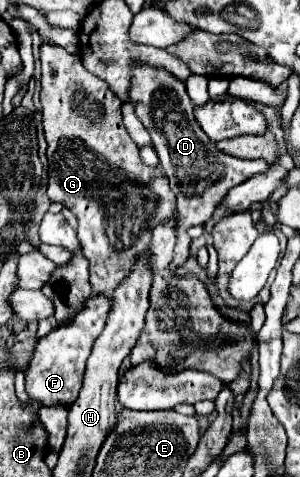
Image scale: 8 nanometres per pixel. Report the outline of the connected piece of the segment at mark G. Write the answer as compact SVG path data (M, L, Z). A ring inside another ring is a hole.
M42 44L42 46L40 46L40 62L42 71L42 94L40 94L40 100L42 100L42 124L44 124L46 142L48 142L48 162L50 162L50 166L48 166L48 176L50 176L50 180L48 180L48 196L50 196L52 202L60 202L64 208L72 210L72 214L78 218L78 224L80 224L80 226L78 226L78 240L80 240L80 244L82 244L82 254L84 254L84 256L88 258L88 262L90 262L90 284L92 284L92 290L94 290L94 292L102 292L102 294L112 294L112 290L130 274L130 268L132 268L134 258L136 258L142 250L148 248L152 230L154 230L162 220L166 220L166 218L174 212L174 208L176 208L176 196L174 196L174 192L172 192L172 188L170 188L170 182L166 180L166 176L164 176L164 172L162 172L160 168L150 168L150 166L142 164L142 158L140 158L140 152L138 152L138 144L130 138L130 134L126 132L126 126L122 124L122 112L120 112L122 102L118 100L118 96L114 96L114 92L110 92L110 86L108 86L104 80L100 80L98 76L90 74L90 72L82 66L80 56L68 54L68 52L66 52L64 48L60 48L60 46ZM78 96L82 96L82 98L86 98L86 100L94 100L94 102L102 108L102 120L90 122L88 116L80 114L80 112L78 112L78 106L74 104L74 100L76 100Z

